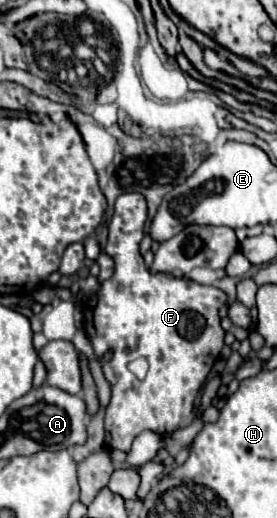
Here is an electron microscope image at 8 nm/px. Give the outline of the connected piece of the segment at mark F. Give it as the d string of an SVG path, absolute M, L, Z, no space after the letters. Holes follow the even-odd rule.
M125 193L115 201L113 219L109 223L109 239L105 253L115 261L115 273L103 283L99 293L82 307L85 315L85 333L91 339L95 357L101 359L111 351L111 359L103 363L105 379L111 385L111 403L105 409L105 445L109 449L131 451L133 439L141 431L155 431L161 437L171 435L177 429L191 425L197 419L195 399L201 391L203 381L207 379L215 359L221 353L225 331L219 323L219 307L227 303L227 295L217 287L205 287L191 279L177 279L163 273L151 273L143 257L139 255L139 243L143 239L143 227L147 221L147 203L139 193ZM137 357L149 359L149 373L145 381L139 381L129 369L127 363Z

